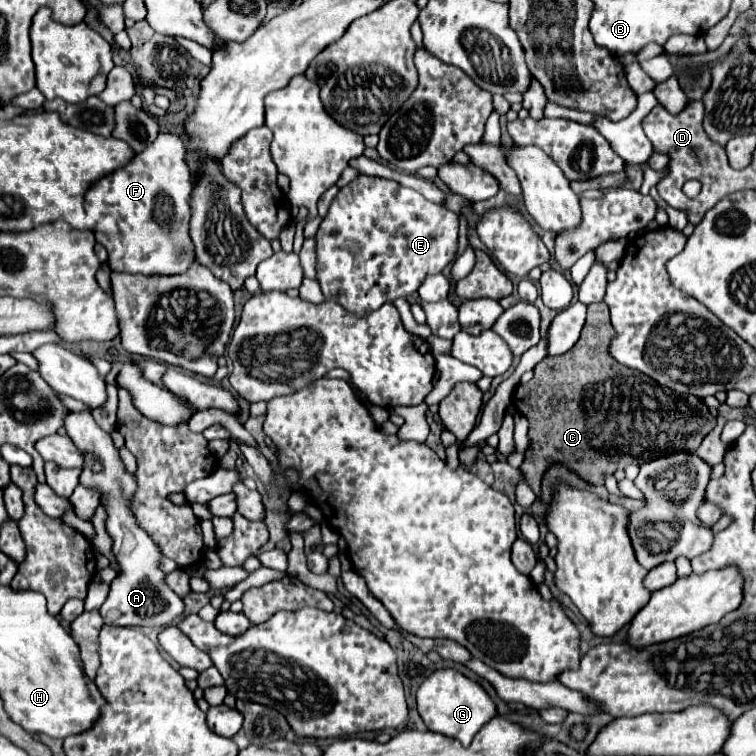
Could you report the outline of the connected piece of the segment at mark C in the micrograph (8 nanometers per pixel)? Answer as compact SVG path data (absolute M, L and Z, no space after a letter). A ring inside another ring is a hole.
M605 303L589 305L587 321L575 347L559 357L545 357L535 367L535 377L531 379L531 383L515 387L513 405L527 417L529 437L533 441L531 449L525 453L521 475L537 495L541 493L541 477L555 463L569 467L573 473L577 473L591 485L603 485L605 475L615 473L617 469L625 469L625 465L629 463L643 465L649 459L663 457L679 449L695 451L701 445L703 437L715 427L715 417L709 415L707 405L697 397L679 395L667 387L661 387L659 383L651 381L639 371L627 369L619 365L615 359L611 359L607 349L613 335L615 331L609 321L607 305Z

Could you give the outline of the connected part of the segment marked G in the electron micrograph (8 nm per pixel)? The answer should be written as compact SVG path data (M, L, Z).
M439 669L433 675L429 675L423 685L417 691L417 711L427 725L429 731L453 737L461 741L463 745L469 745L473 735L491 719L497 715L495 703L491 697L483 691L483 687L465 675L461 675L455 669Z

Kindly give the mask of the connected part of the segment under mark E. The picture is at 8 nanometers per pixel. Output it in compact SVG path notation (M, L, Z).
M359 175L355 181L351 181L347 187L343 187L339 191L339 195L335 197L335 201L329 207L327 217L323 219L323 223L321 223L319 231L317 231L317 237L315 237L317 239L317 281L319 281L319 285L321 285L323 295L325 295L327 301L335 301L335 303L343 305L349 313L367 315L367 313L379 309L387 301L395 301L399 297L409 297L411 293L415 293L419 289L419 285L423 283L425 275L429 275L429 273L441 273L447 265L451 265L457 259L457 231L459 231L459 217L457 217L457 213L445 209L443 205L437 205L437 203L427 201L415 189L401 187L399 183L395 183L391 179Z

